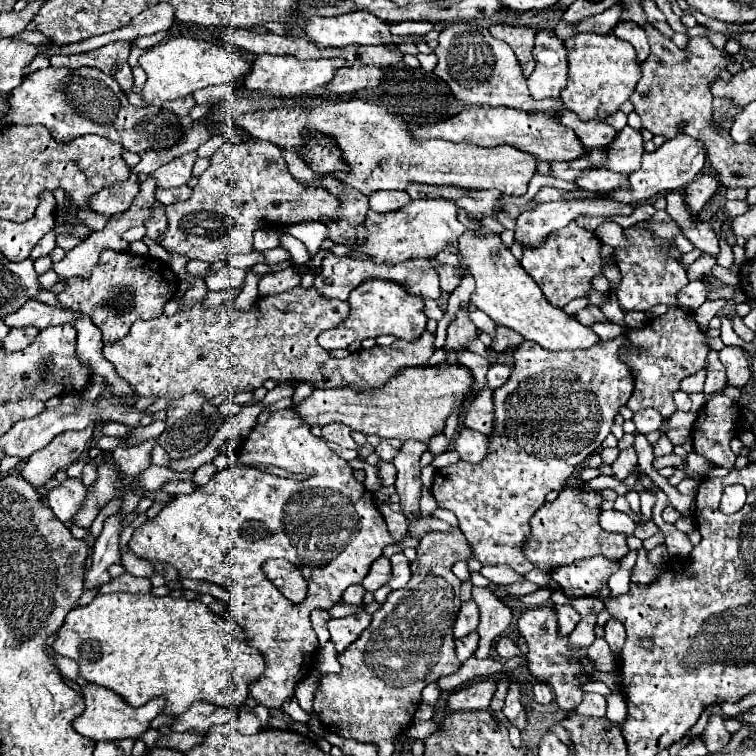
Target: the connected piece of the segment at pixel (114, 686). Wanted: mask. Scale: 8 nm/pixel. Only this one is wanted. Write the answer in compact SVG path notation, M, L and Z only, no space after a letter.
M99 593L89 605L75 607L57 631L53 651L77 661L83 679L115 691L131 707L139 707L159 695L167 697L165 713L169 715L181 715L193 701L241 707L247 699L247 685L265 669L263 657L245 643L245 633L235 621L211 613L203 603L171 595L155 597L151 593Z

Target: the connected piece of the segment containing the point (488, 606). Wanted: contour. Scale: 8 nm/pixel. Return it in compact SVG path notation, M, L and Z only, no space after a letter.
M473 587L473 601L479 603L479 609L481 609L481 623L477 627L481 639L479 639L479 649L475 651L475 657L483 659L483 657L489 657L493 641L509 627L513 619L513 609L485 587Z

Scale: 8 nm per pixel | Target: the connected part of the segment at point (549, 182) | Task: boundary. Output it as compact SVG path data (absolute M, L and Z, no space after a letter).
M536 174L529 182L527 193L523 196L516 197L517 205L523 205L531 201L538 191L545 186L563 189L565 191L574 191L578 189L575 182L567 182L551 176Z

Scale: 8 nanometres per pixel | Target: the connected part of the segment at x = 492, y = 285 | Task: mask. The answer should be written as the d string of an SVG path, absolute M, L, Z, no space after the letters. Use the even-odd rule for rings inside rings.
M459 213L459 219L467 225L467 231L463 237L459 237L459 255L461 263L457 267L469 267L475 277L475 291L471 295L471 301L487 313L497 325L509 327L517 333L521 333L527 341L539 343L547 351L585 351L591 349L595 343L599 343L597 333L591 327L581 325L573 315L567 315L563 309L553 307L547 303L545 295L541 295L539 285L531 279L531 275L515 261L511 251L501 243L499 235L485 235L479 237L477 229L479 223L469 223L465 213ZM491 255L497 255L493 261Z

